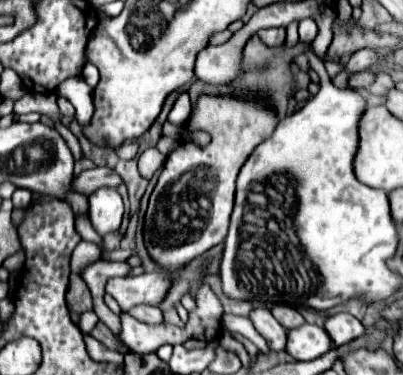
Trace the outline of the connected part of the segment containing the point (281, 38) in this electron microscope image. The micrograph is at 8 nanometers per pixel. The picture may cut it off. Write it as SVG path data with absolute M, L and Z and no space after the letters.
M278 27L278 29L260 29L257 34L262 39L262 43L268 45L268 47L282 47L284 41L286 41L286 29L284 27Z

